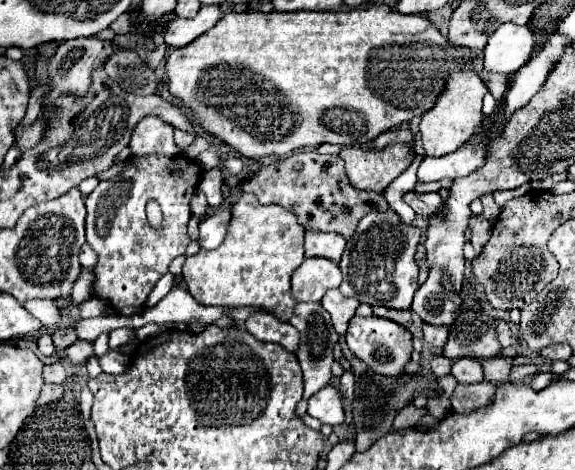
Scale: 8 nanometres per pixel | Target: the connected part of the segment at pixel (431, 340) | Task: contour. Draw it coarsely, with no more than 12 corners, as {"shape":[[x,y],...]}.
{"shape":[[422,324],[424,342],[442,348],[448,340],[448,328]]}

